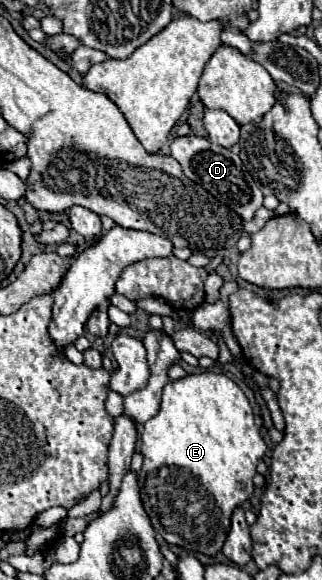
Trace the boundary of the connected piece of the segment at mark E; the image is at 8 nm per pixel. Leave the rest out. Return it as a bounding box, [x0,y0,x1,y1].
[138,371,266,555]

